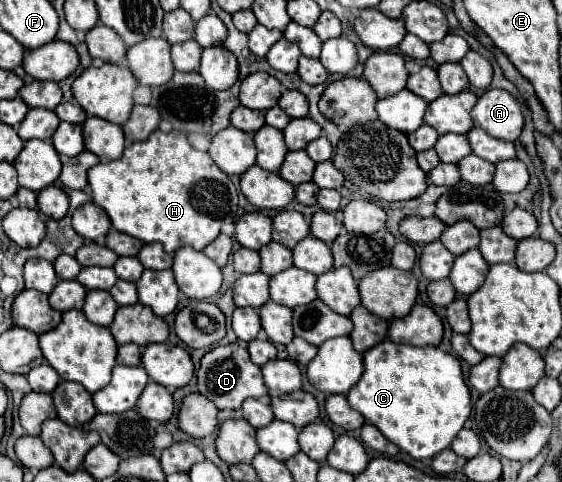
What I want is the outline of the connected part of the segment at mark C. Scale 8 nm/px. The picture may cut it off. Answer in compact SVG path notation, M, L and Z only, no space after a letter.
M390 340L364 352L364 374L346 398L354 410L416 460L434 458L436 452L450 448L472 412L470 390L456 356L434 346L416 348Z

